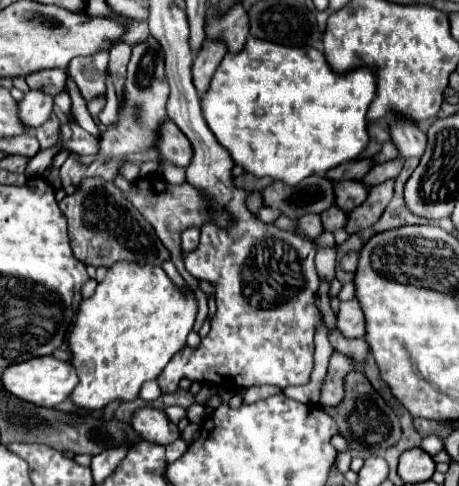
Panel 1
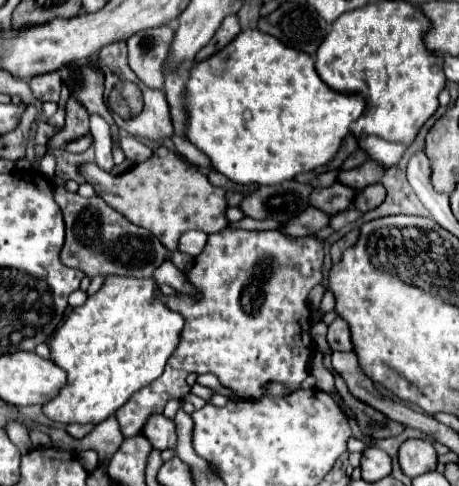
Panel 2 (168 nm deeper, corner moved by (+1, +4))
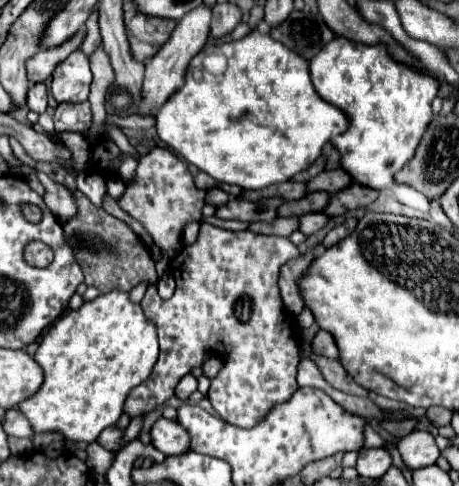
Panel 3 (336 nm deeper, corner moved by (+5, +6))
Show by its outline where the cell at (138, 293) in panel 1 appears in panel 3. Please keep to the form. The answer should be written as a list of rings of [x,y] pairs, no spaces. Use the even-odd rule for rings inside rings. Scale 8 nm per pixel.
[[[112,289],[112,293],[98,295],[80,309],[68,311],[52,327],[48,327],[34,359],[44,369],[44,383],[34,397],[18,405],[20,411],[26,415],[36,433],[60,431],[70,441],[92,443],[106,427],[112,427],[118,421],[128,391],[150,377],[158,361],[158,331],[156,325],[146,319],[142,307],[130,301],[128,293]]]

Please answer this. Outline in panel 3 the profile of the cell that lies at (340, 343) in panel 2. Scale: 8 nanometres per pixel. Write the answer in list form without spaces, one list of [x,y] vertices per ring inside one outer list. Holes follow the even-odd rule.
[[[318,331],[316,333],[316,337],[312,339],[312,349],[314,349],[316,355],[324,355],[324,357],[332,357],[332,359],[338,357],[336,341],[328,331]]]

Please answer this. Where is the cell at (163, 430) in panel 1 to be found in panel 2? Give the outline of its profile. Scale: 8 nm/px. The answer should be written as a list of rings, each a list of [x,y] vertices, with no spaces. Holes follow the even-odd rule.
[[[152,415],[142,429],[142,435],[152,443],[154,449],[176,449],[176,427],[174,421],[164,415]]]

